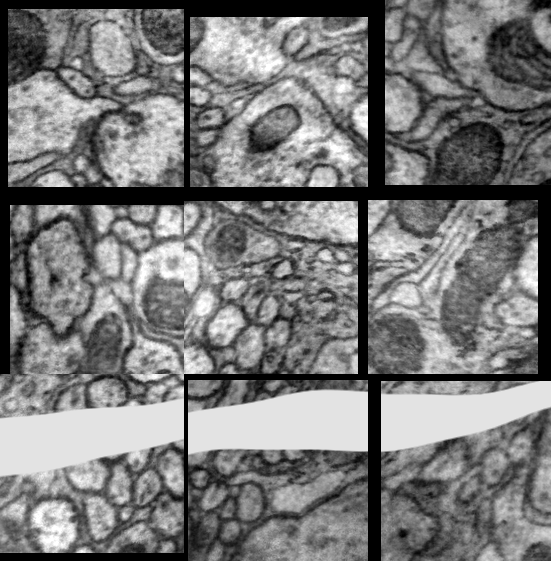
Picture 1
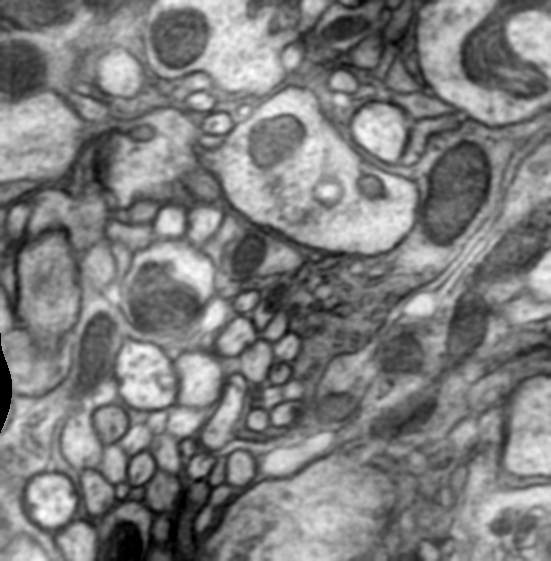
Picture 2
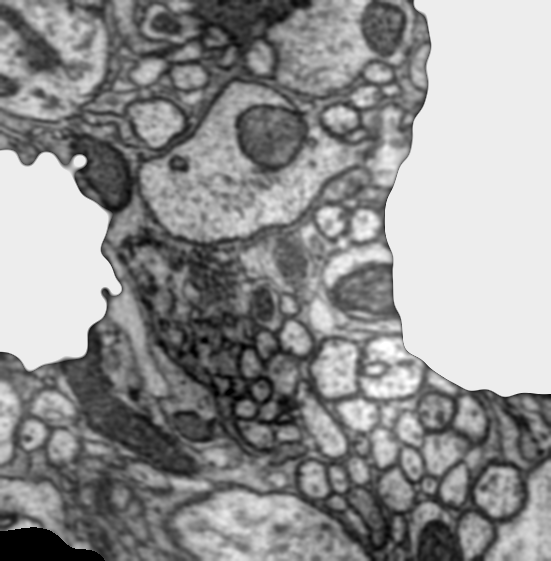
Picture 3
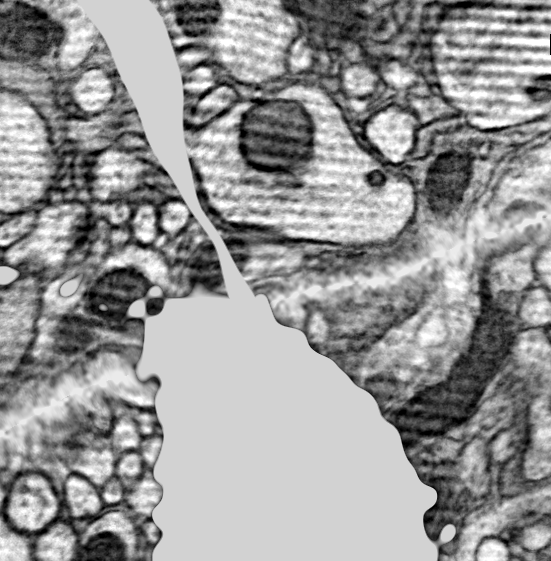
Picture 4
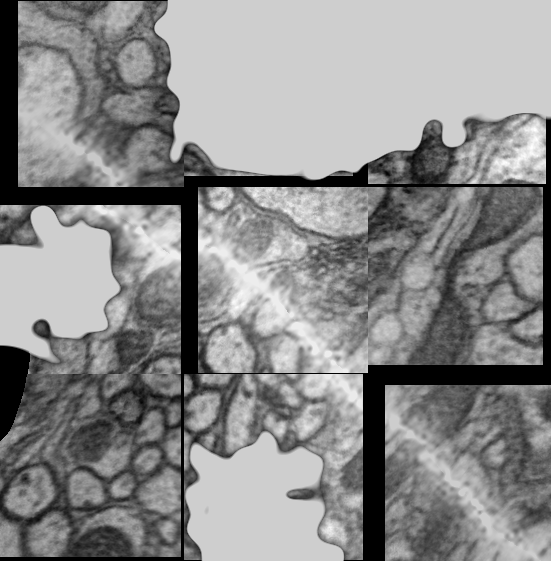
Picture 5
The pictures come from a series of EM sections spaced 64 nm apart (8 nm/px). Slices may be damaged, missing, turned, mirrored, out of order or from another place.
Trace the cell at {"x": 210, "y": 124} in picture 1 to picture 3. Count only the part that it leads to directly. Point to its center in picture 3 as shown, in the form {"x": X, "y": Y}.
{"x": 340, "y": 120}

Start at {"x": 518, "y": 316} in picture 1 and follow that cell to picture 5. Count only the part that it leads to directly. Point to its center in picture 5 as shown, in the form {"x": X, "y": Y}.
{"x": 505, "y": 305}

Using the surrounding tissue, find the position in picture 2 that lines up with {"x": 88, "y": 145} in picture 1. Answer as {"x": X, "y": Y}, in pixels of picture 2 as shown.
{"x": 88, "y": 162}

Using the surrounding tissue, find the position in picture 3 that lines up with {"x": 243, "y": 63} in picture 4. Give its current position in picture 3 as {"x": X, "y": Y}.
{"x": 328, "y": 80}

